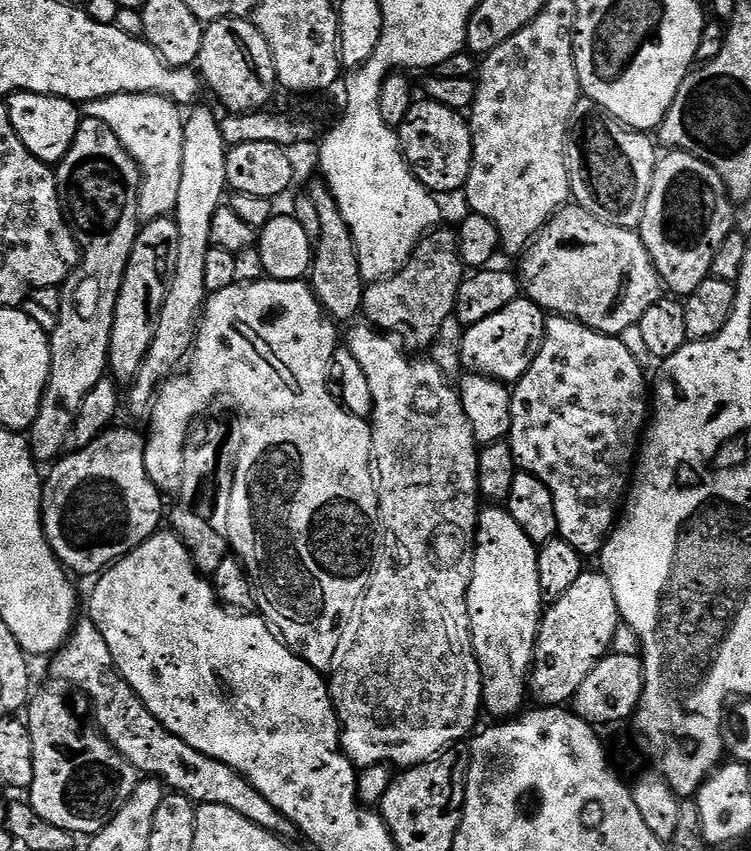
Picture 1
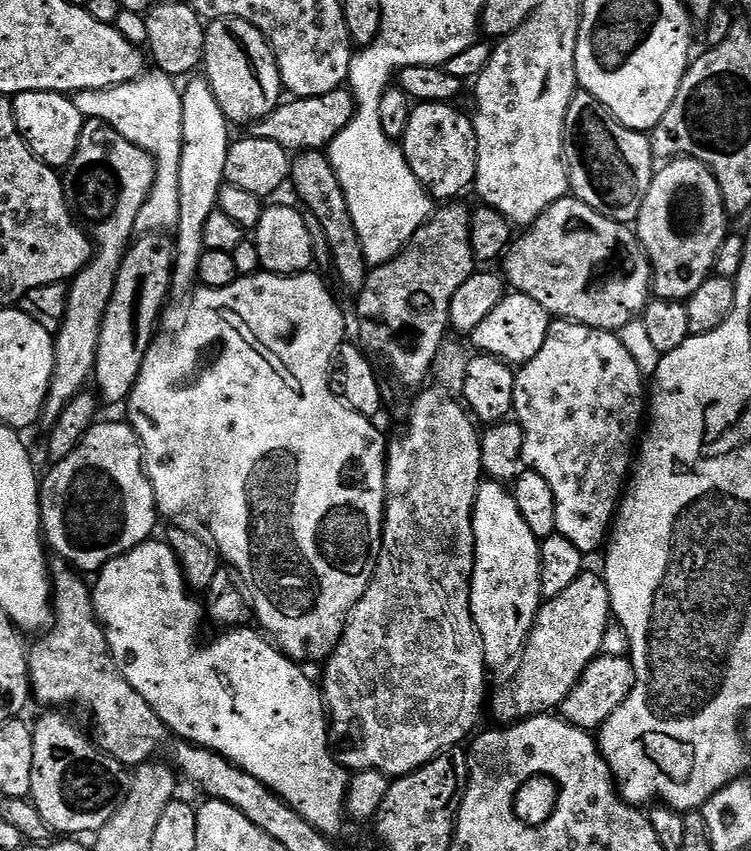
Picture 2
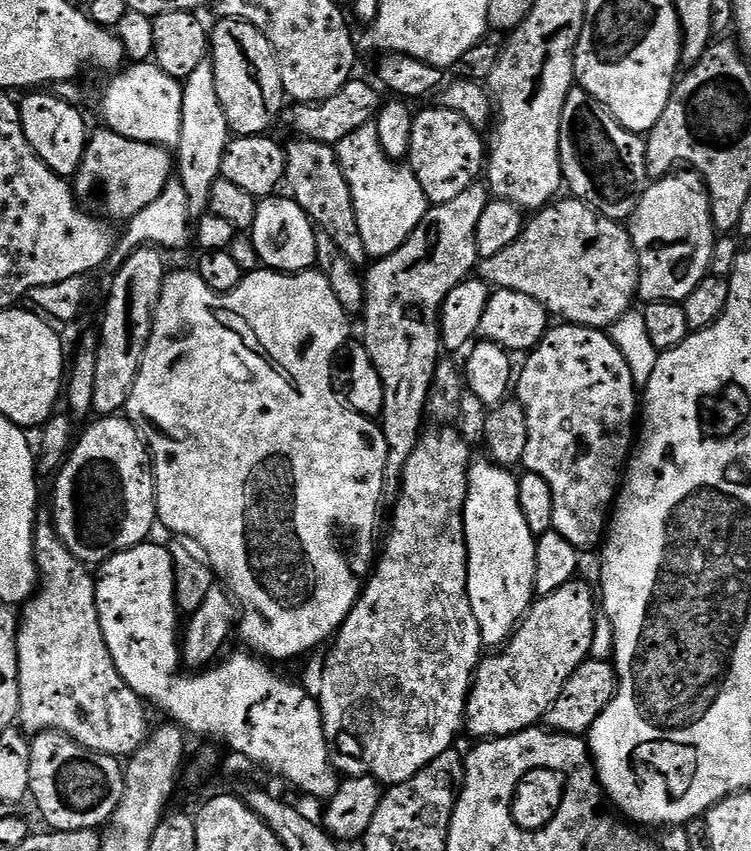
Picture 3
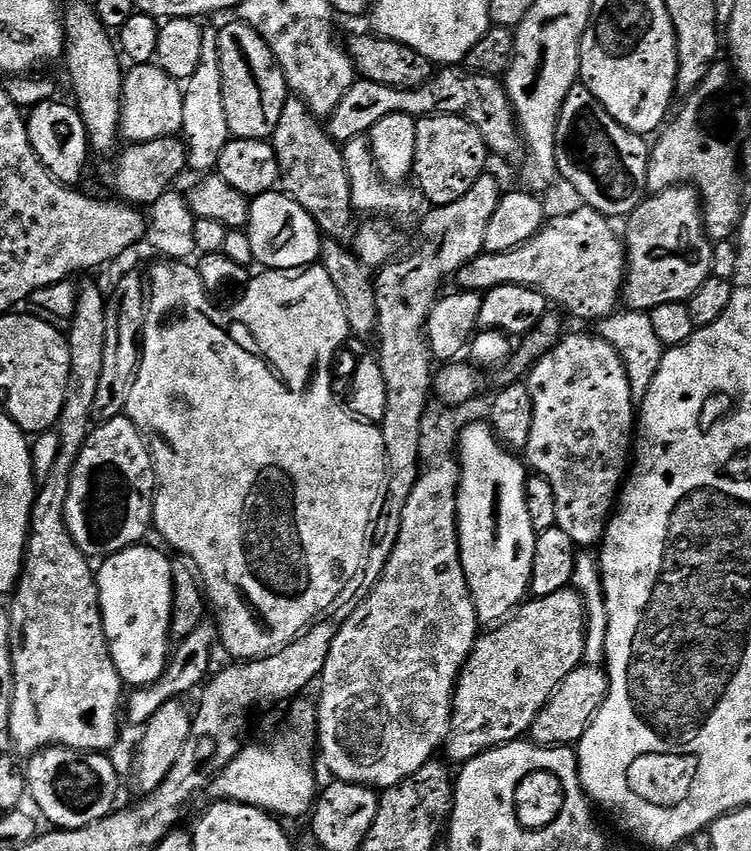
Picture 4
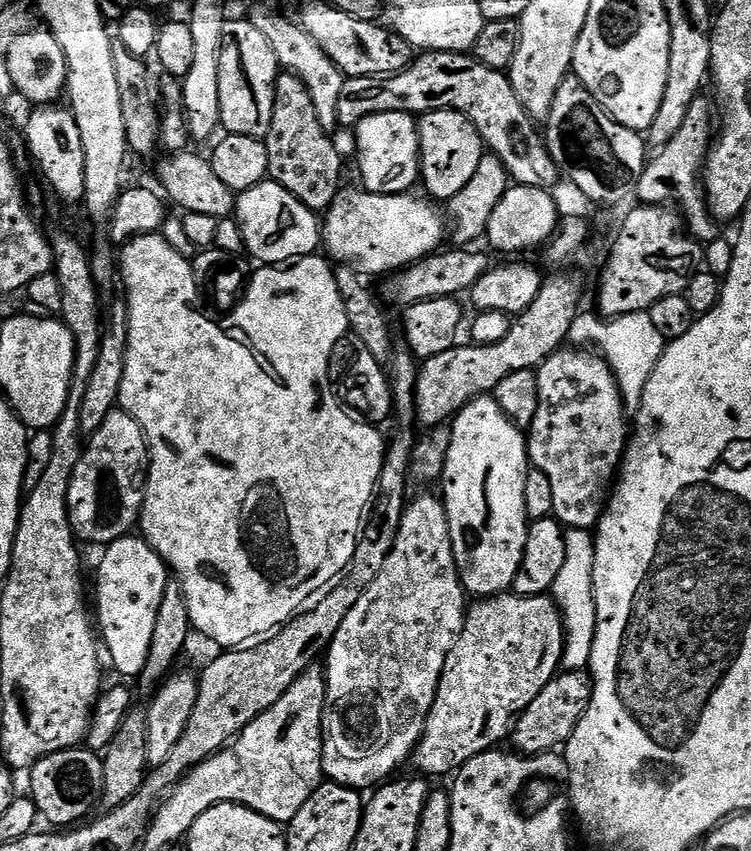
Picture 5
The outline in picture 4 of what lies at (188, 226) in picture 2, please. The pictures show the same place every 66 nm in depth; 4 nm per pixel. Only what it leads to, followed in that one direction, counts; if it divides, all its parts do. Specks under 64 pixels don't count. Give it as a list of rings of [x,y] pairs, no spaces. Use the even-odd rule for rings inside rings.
[[[202,62],[183,89],[182,143],[186,149],[186,164],[193,173],[208,174],[215,169],[217,156],[228,145],[230,133],[226,122],[226,110],[220,94],[219,63]]]

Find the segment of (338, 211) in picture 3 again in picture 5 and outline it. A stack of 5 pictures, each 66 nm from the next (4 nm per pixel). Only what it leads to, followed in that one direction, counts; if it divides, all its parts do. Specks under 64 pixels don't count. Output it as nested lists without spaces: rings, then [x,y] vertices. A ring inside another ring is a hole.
[[[287,70],[281,71],[276,77],[276,93],[274,94],[274,118],[270,118],[270,130],[263,137],[268,155],[268,175],[294,198],[298,198],[313,212],[323,213],[332,204],[340,184],[340,152],[331,140],[329,133],[318,122],[318,114],[310,98],[310,92],[301,80]]]

